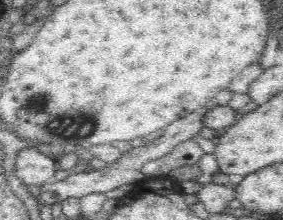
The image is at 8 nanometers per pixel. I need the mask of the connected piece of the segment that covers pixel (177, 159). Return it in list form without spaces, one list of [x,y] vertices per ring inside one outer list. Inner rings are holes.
[[[187,140],[179,143],[177,147],[163,157],[156,160],[148,161],[142,169],[147,177],[164,177],[170,171],[174,171],[179,167],[192,166],[198,164],[205,152],[200,148],[198,143]]]

